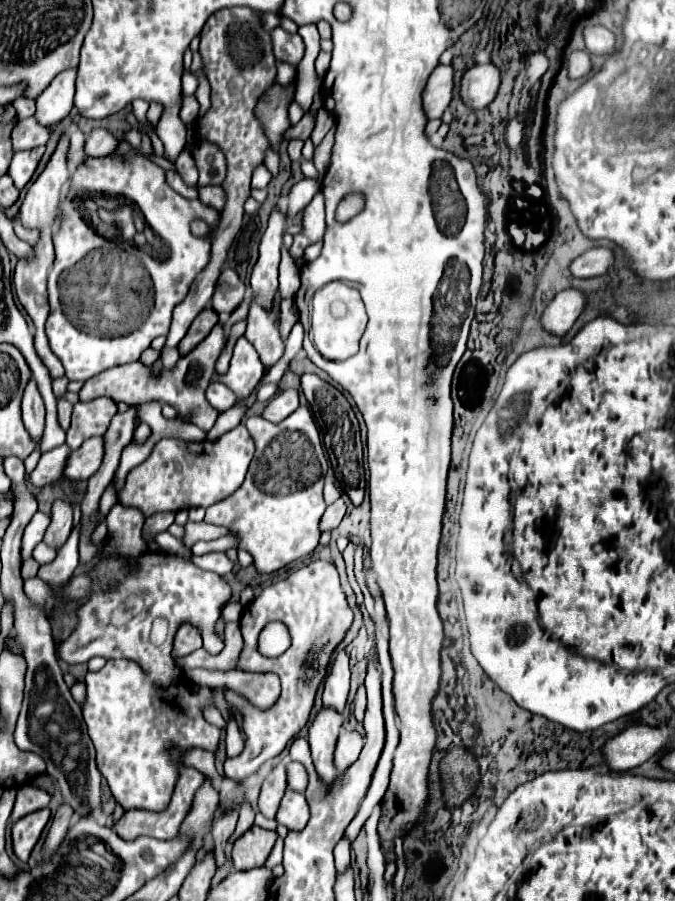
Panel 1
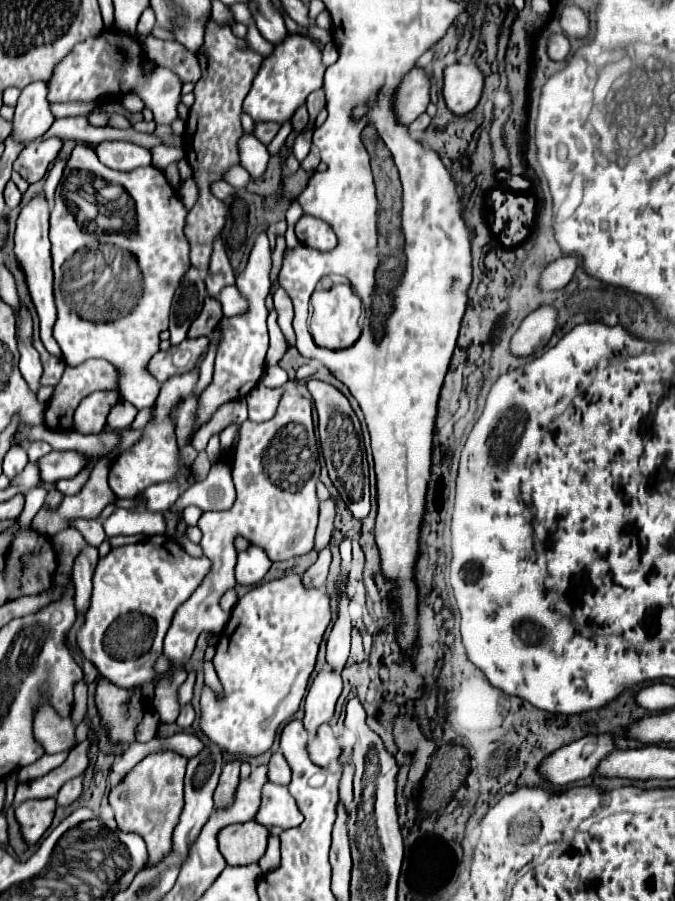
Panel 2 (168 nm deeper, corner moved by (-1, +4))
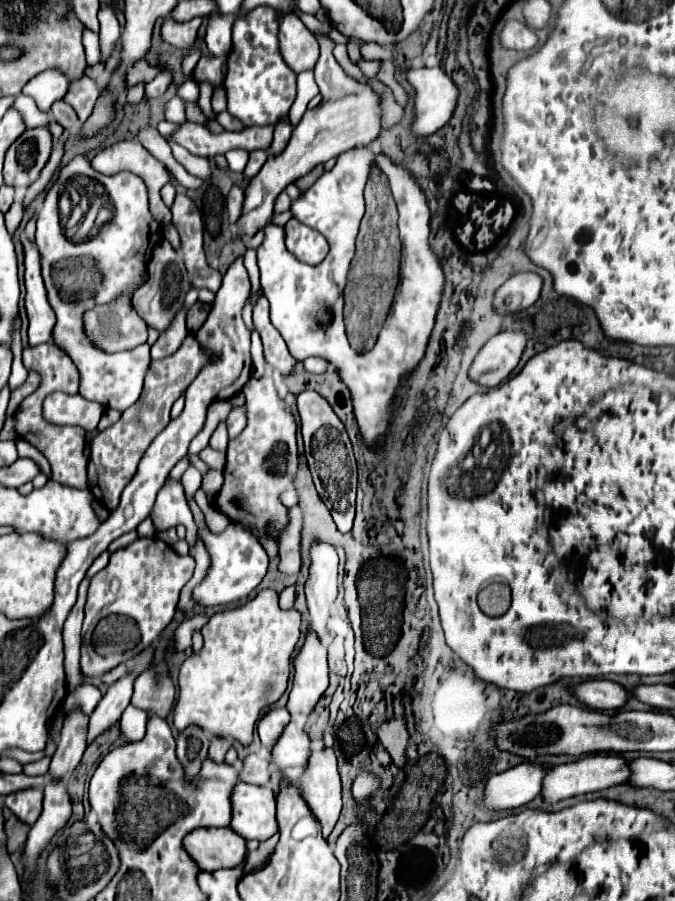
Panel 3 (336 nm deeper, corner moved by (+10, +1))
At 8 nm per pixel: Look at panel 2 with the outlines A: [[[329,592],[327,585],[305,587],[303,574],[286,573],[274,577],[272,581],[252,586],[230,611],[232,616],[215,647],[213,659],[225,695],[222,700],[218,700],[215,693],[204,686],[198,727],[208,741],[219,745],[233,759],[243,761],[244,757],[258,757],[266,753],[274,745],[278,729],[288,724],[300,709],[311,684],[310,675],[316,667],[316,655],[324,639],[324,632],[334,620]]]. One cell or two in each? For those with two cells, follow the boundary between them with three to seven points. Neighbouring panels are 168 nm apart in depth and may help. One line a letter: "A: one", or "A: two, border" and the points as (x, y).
A: one

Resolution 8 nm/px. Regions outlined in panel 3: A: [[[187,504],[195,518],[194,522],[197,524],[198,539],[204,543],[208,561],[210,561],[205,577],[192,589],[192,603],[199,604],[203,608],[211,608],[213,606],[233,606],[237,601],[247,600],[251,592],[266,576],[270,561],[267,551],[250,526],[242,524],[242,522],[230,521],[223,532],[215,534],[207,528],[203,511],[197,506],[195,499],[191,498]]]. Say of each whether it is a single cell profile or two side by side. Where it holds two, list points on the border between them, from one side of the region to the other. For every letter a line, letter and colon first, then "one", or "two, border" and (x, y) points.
A: one

